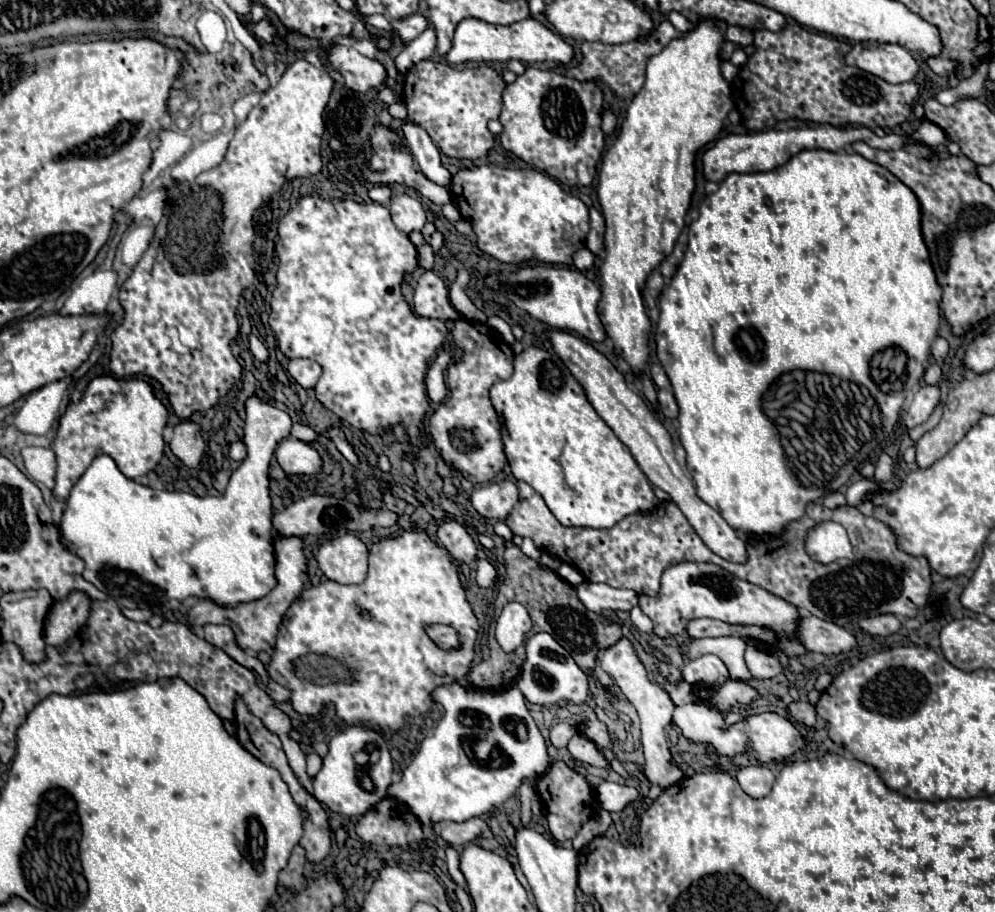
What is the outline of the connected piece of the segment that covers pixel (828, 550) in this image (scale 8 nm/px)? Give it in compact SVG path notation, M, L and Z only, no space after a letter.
M833 522L819 524L819 528L811 530L807 536L807 552L815 560L829 560L829 562L851 556L851 544L845 528Z

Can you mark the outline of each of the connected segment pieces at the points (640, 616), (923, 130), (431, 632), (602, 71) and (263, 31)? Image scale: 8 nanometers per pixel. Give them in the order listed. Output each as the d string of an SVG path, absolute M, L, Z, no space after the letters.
M635 606L635 608L631 608L631 612L629 612L629 616L631 616L631 622L639 628L639 630L643 630L643 632L647 632L647 634L651 634L651 628L653 628L653 624L651 624L651 620L641 612L641 608L639 606Z
M923 120L919 128L915 130L915 142L921 142L921 144L927 144L929 148L933 148L933 146L945 144L947 136L939 126L935 126L931 121Z
M431 624L425 628L427 636L443 650L455 650L461 646L459 640L459 632L455 632L455 628L451 626L443 626L443 624Z
M669 20L661 22L649 36L645 36L645 42L643 40L633 40L633 42L625 42L625 44L617 44L617 46L611 46L611 44L603 44L603 42L583 42L581 44L581 52L583 52L583 60L569 68L565 74L575 78L575 80L591 80L591 82L603 82L607 84L619 98L627 100L627 98L633 98L643 82L645 82L645 66L647 66L647 60L655 54L659 54L673 38L679 38L681 32L677 32L673 28L673 24Z
M261 20L257 24L249 24L249 30L259 38L259 40L265 40L265 42L271 42L273 36L275 36L275 28L267 22L267 20Z

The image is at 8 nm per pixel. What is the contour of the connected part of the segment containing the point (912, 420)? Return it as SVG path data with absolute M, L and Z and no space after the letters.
M923 386L915 394L909 410L905 412L905 418L903 418L905 426L911 430L911 428L923 424L931 416L931 412L935 410L937 402L939 402L939 388L937 386Z

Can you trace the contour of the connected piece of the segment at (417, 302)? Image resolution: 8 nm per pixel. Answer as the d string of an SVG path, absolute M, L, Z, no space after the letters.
M427 270L415 288L413 310L417 316L439 318L439 320L465 319L449 304L449 292L443 280L433 270Z

